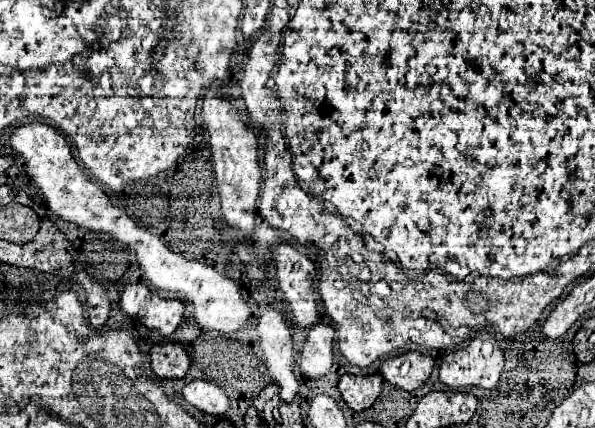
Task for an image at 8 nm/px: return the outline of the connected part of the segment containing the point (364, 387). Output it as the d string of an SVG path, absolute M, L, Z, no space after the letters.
M344 374L338 382L338 388L348 408L354 412L362 412L370 408L378 398L382 390L382 376L380 374L372 374L372 376Z

